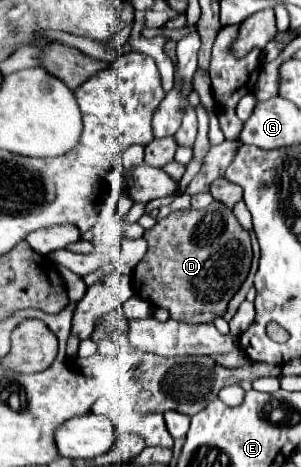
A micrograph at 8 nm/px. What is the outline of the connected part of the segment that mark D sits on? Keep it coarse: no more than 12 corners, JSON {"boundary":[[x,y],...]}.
{"boundary":[[217,200],[145,232],[135,294],[173,320],[225,314],[253,258]]}

